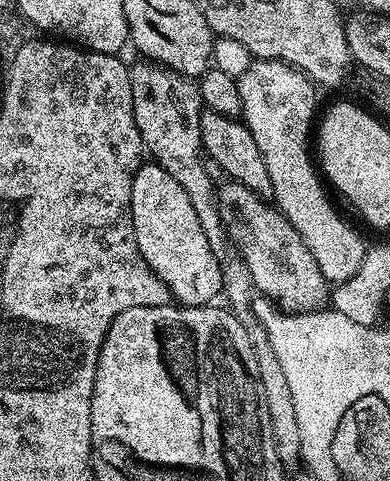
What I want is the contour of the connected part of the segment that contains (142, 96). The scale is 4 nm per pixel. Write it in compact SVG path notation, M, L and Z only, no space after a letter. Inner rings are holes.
M137 62L129 64L132 113L136 117L136 129L142 138L143 148L153 162L172 173L172 177L176 177L177 183L184 188L184 193L188 193L192 209L196 209L196 218L204 228L204 237L208 237L208 245L212 245L212 253L220 265L221 294L224 299L226 295L225 302L246 326L248 341L252 341L252 349L256 353L256 365L260 369L260 385L264 385L264 401L268 405L268 421L272 425L276 457L283 465L290 465L296 462L304 451L304 444L300 441L300 429L296 425L296 405L292 405L292 392L284 377L284 369L280 366L280 361L276 361L272 345L268 345L268 335L264 333L264 327L250 314L250 302L256 294L252 275L248 273L248 265L242 252L230 240L230 234L226 232L226 226L220 217L216 184L209 176L210 167L202 150L200 121L204 108L198 84L193 78L167 71L159 63Z

